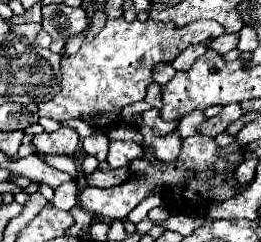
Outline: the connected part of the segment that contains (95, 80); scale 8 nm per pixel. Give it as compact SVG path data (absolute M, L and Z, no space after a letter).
M123 17L115 19L115 21L107 21L107 25L99 31L99 35L87 45L87 49L83 45L77 55L61 59L61 91L51 101L39 103L37 115L39 117L51 117L55 121L83 119L91 127L117 125L121 109L125 105L131 105L131 103L141 101L145 97L145 89L153 81L151 79L151 71L153 71L155 63L173 61L185 47L189 47L193 43L205 43L209 39L219 37L221 33L223 33L223 27L219 23L215 23L215 21L195 21L195 23L189 23L183 29L173 27L173 23L161 23L161 21L151 21L151 19L147 19L145 23L141 23L137 19L127 23Z

